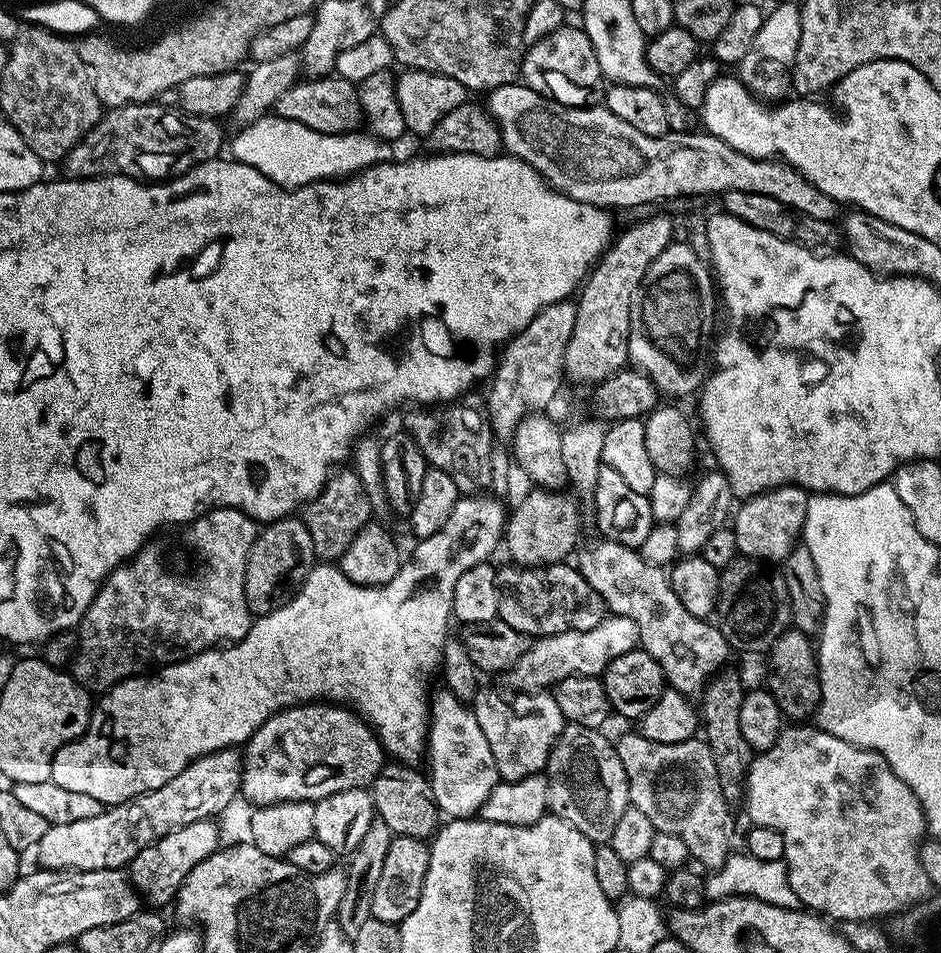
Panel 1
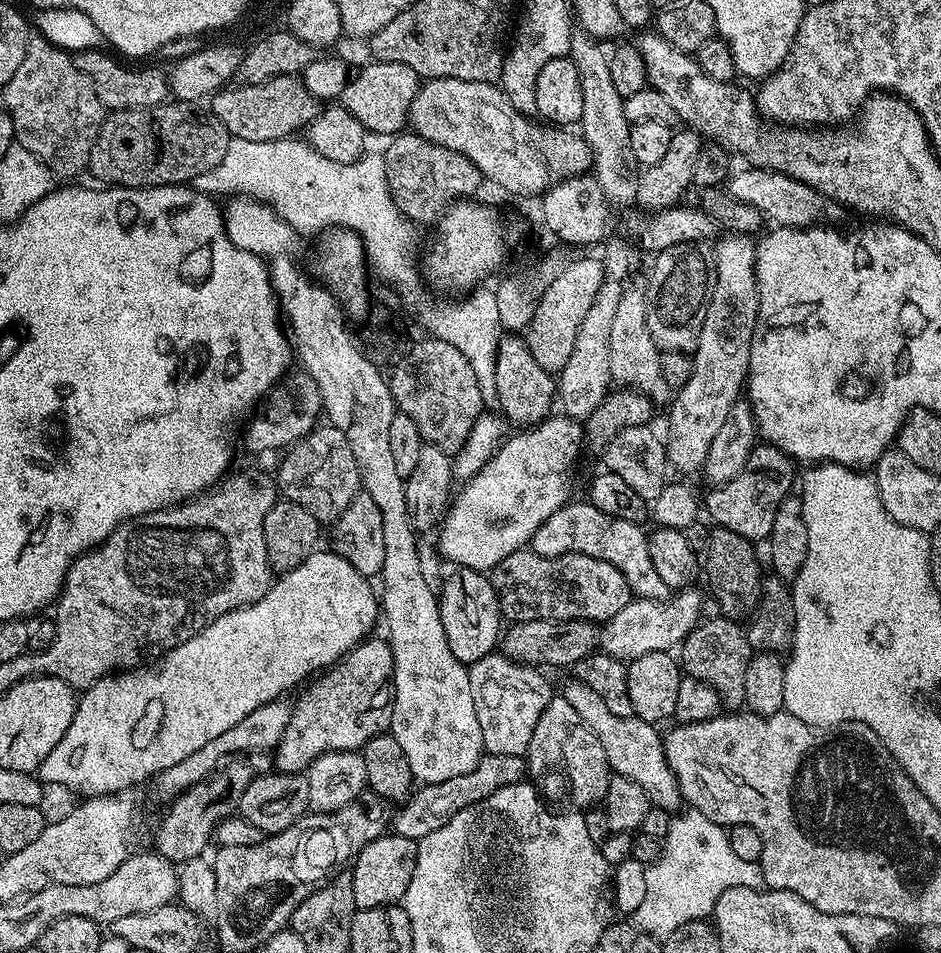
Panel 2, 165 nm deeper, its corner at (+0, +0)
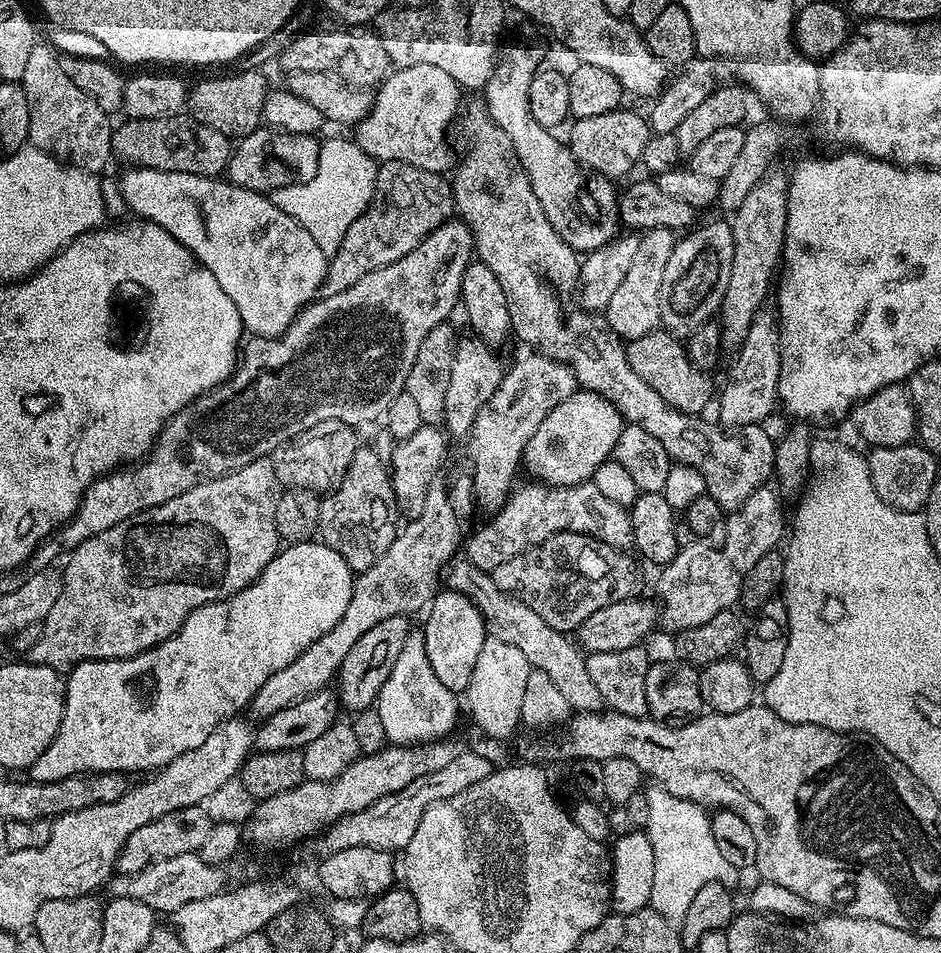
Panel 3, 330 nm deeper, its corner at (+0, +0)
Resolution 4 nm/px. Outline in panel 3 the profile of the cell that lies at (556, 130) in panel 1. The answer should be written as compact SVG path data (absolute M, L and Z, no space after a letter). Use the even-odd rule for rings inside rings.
M439 66L396 68L379 85L368 117L355 125L354 139L363 152L377 162L406 162L418 166L418 170L443 173L444 168L451 169L454 164L444 135L461 111L460 95L460 85Z

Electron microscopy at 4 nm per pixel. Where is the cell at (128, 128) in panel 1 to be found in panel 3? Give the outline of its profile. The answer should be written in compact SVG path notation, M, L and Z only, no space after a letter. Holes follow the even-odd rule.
M177 114L166 118L146 118L145 120L125 119L124 124L117 123L112 133L112 150L115 159L125 160L125 165L133 168L149 168L150 170L166 170L182 174L198 174L199 176L219 177L228 167L228 159L234 151L229 137L223 136L209 124L192 119L188 114Z

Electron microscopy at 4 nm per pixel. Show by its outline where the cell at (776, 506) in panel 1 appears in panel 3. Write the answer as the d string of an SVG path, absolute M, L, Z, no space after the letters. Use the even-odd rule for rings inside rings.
M476 102L463 109L462 115L458 120L458 128L460 124L460 132L464 135L464 140L468 143L468 153L464 156L464 161L455 165L454 171L450 176L452 186L452 202L455 211L458 213L459 219L463 220L468 228L471 229L474 237L474 252L478 257L479 263L490 266L490 270L494 270L494 274L498 278L498 282L502 282L502 291L506 294L506 306L510 306L510 322L512 323L512 332L524 344L529 344L529 349L535 350L541 356L548 356L551 360L557 360L563 364L567 364L570 371L576 375L577 385L583 391L596 392L602 398L606 398L611 402L625 418L625 421L640 424L646 434L650 434L653 438L658 438L658 442L662 442L662 450L666 450L669 461L677 464L685 464L686 466L694 466L694 470L698 470L698 474L702 474L704 479L704 490L707 495L714 498L714 502L718 502L721 509L738 510L750 498L750 494L754 494L759 488L765 487L773 479L774 476L774 458L776 457L776 440L767 432L767 427L751 424L745 428L735 430L725 430L719 423L711 424L708 420L703 420L703 415L697 414L691 416L685 412L679 412L670 407L662 398L662 394L658 394L658 390L654 386L650 386L646 382L642 382L642 378L638 378L638 374L634 374L634 370L630 366L630 362L626 358L626 344L620 335L610 326L610 322L599 312L589 312L587 308L581 306L577 300L578 285L580 282L580 265L581 257L575 248L570 247L566 241L560 237L558 230L554 230L554 226L550 226L550 218L546 218L546 214L542 210L542 202L538 202L538 194L534 194L534 186L530 186L530 178L526 174L526 170L522 166L522 162L518 162L518 154L514 154L514 142L510 142L510 138L505 132L492 121L488 109L483 103Z

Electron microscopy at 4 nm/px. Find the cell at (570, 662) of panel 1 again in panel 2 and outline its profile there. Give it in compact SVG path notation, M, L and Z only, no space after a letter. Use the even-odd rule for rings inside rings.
M695 587L686 588L667 600L634 598L600 628L599 647L606 654L625 662L642 658L642 654L675 649L701 623L700 596L696 591Z

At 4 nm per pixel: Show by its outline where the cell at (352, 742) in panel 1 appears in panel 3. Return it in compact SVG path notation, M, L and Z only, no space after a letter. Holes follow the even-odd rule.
M407 615L385 618L378 626L366 630L358 642L350 649L350 654L342 658L342 666L338 673L338 700L341 705L355 714L371 708L376 703L382 686L386 686L386 678L390 678L390 670L394 670L394 662L398 662L398 653L406 646L406 638L410 631Z

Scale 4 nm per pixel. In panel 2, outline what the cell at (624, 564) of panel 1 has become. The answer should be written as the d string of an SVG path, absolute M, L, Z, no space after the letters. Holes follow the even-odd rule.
M569 502L563 504L554 514L550 514L550 518L546 518L532 535L531 551L546 558L564 556L568 552L602 558L602 562L610 562L610 566L622 570L626 586L630 586L633 597L642 600L669 599L670 589L655 572L654 561L650 558L648 532L641 525L626 522L626 518L614 518L614 514L605 514L590 502L583 503Z

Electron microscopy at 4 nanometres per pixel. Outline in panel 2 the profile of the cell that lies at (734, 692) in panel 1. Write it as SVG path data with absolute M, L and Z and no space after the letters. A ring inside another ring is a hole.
M727 618L705 619L693 628L678 648L678 663L684 676L693 676L718 690L721 705L728 710L745 707L746 666L750 666L754 649L747 631L737 621Z

